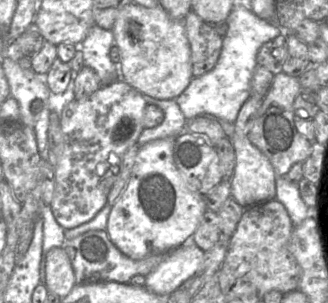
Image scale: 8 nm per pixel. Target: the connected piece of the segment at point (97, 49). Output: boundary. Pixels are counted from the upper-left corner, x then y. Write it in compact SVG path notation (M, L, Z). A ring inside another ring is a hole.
M94 25L86 38L78 46L82 51L84 65L92 68L98 75L101 85L120 78L120 65L113 63L110 50L116 45L112 30Z

